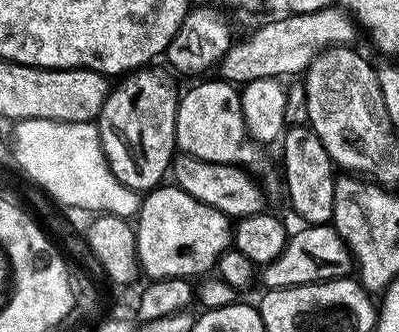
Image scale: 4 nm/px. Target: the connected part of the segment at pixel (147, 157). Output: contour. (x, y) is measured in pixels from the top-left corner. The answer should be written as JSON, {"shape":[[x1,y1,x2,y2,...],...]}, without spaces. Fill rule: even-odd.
{"shape":[[137,69,131,73,125,74,123,78,119,80,120,83,109,90,106,101,102,105,100,110,100,118,98,120,98,126,100,129,100,144,104,146,104,156,108,158,108,164,110,169,114,173,114,177,118,177,118,181,122,185,126,185,130,190,137,193,147,193,156,190,165,182,166,174,169,172,170,164,174,158,174,152,177,150,176,146,176,104,178,102,177,92,172,92,172,87,163,79,160,75,155,75,154,72,148,71,152,69]]}

